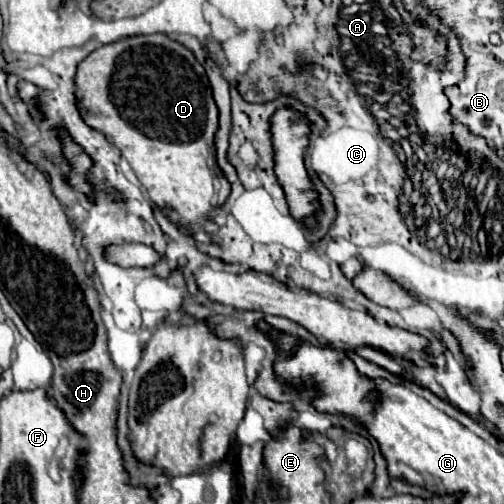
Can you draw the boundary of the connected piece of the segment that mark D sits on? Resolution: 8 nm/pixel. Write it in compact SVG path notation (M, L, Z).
M166 34L132 36L94 50L76 74L76 96L82 118L92 128L110 134L116 148L132 166L136 178L156 210L160 210L172 224L188 228L192 234L202 234L204 224L210 222L210 212L222 208L230 196L230 182L216 162L214 136L218 130L218 106L204 66L180 42Z

